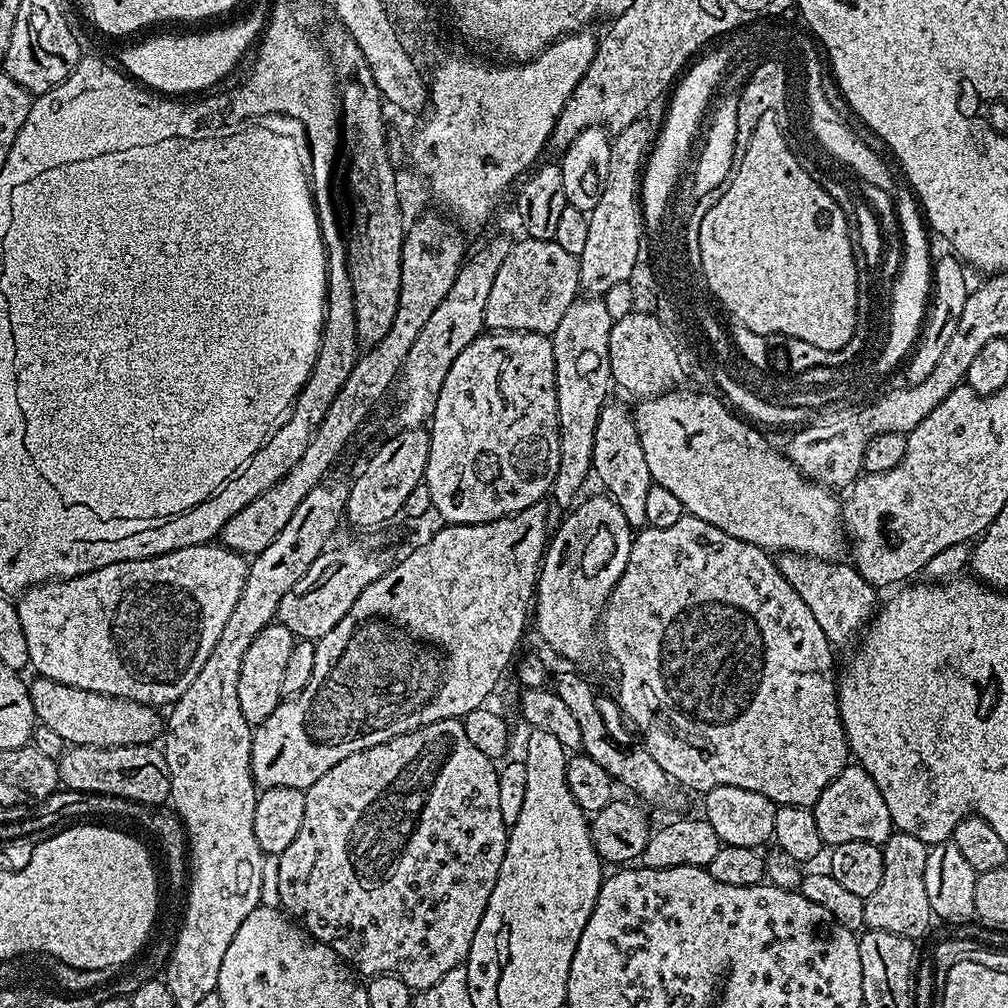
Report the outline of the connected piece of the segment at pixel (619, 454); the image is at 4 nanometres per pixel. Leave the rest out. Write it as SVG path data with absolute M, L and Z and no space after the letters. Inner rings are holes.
M605 403L598 414L598 426L594 430L594 454L592 472L600 479L603 491L626 514L626 522L632 529L639 530L648 524L646 497L654 483L646 454L642 450L642 438L638 438L636 417L631 407L624 404Z

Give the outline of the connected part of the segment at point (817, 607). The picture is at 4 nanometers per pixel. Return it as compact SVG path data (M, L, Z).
M802 552L779 553L778 563L786 582L790 582L798 598L810 606L810 614L814 614L818 626L822 626L822 634L826 634L833 646L848 644L867 629L878 608L877 589L869 580L862 578L851 563L840 564L836 560L806 556Z

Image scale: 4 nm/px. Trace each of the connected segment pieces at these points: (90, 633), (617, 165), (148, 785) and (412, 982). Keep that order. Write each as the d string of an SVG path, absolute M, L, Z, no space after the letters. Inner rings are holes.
M219 542L195 544L167 552L161 556L151 556L145 560L127 560L110 566L102 566L93 572L81 576L71 576L69 580L50 580L47 584L34 584L19 593L15 601L18 618L22 621L22 630L26 633L26 646L30 649L30 665L41 676L54 682L62 682L66 686L78 686L82 690L90 690L107 696L121 696L139 704L153 706L171 706L178 697L186 694L186 686L198 678L198 670L206 666L206 658L210 658L210 650L214 650L214 642L218 642L218 634L222 634L222 626L226 626L226 618L230 618L230 610L238 602L242 594L242 586L246 582L249 561L234 550L224 547Z
M644 118L635 120L630 126L626 126L626 130L615 133L611 137L610 170L606 174L606 182L602 190L602 198L598 198L598 206L594 206L594 210L588 213L590 238L578 257L581 289L592 298L603 297L604 292L610 290L610 286L616 286L618 282L627 281L630 278L630 270L634 270L635 258L642 247L642 237L645 235L641 205L642 169L654 144L654 132L648 129L646 121L647 119Z
M149 744L95 748L68 746L58 761L60 783L67 791L117 796L140 805L165 805L171 799L169 766L161 749Z
M460 718L423 724L413 732L395 736L378 746L364 748L361 752L350 754L350 758L342 758L338 766L330 766L330 770L326 770L326 774L322 774L322 778L318 778L318 782L314 782L304 792L306 814L302 818L302 827L298 829L298 838L294 838L294 842L290 842L290 846L279 853L280 908L289 917L299 921L304 931L309 932L314 939L330 945L341 960L355 969L361 977L397 976L411 990L434 986L442 978L446 978L450 970L461 967L467 961L478 922L482 922L482 914L486 914L490 894L494 894L494 882L498 882L498 870L502 870L509 827L502 820L501 804L498 803L498 782L497 765L486 758L482 750L477 750L471 744L464 729L464 721Z

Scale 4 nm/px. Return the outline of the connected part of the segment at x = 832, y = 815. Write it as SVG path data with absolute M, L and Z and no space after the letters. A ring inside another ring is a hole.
M849 763L848 767L822 790L822 798L818 798L816 807L812 809L818 822L818 834L822 834L825 845L835 846L842 842L870 842L884 845L894 831L890 810L886 810L886 801L882 799L882 790L878 790L878 782L866 774L859 763Z

